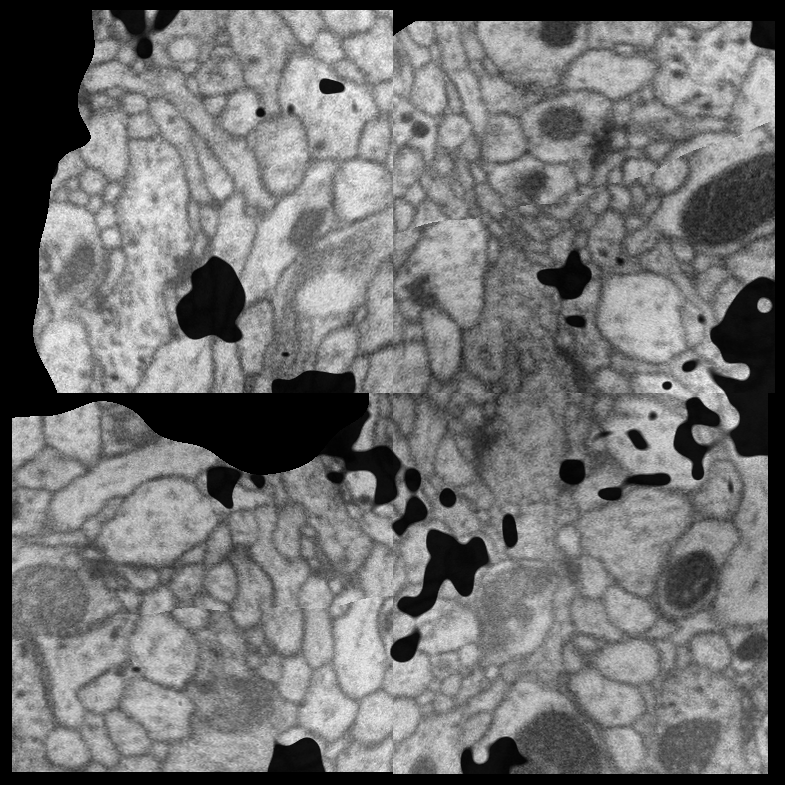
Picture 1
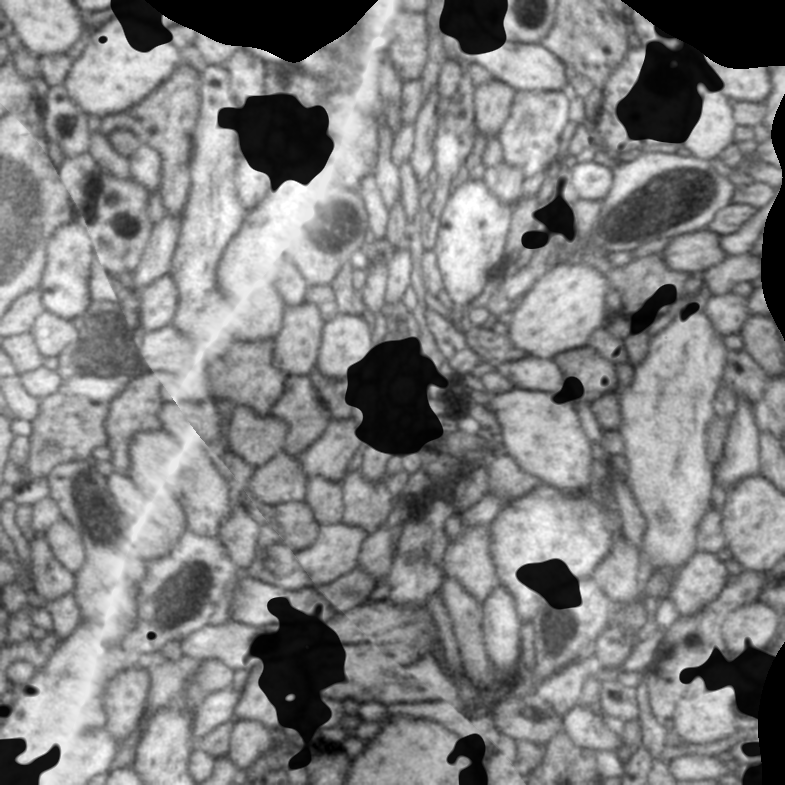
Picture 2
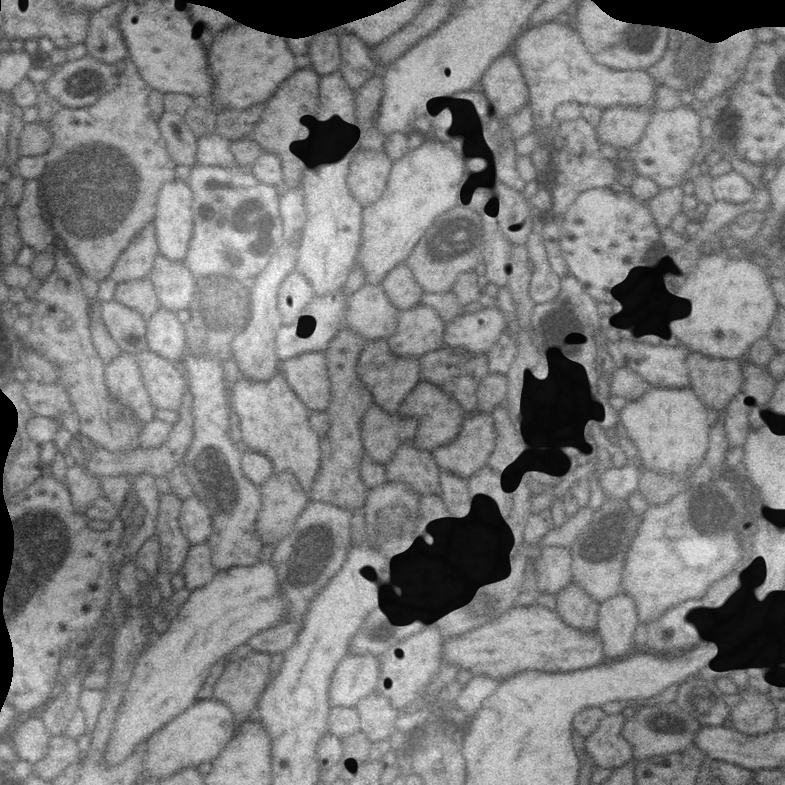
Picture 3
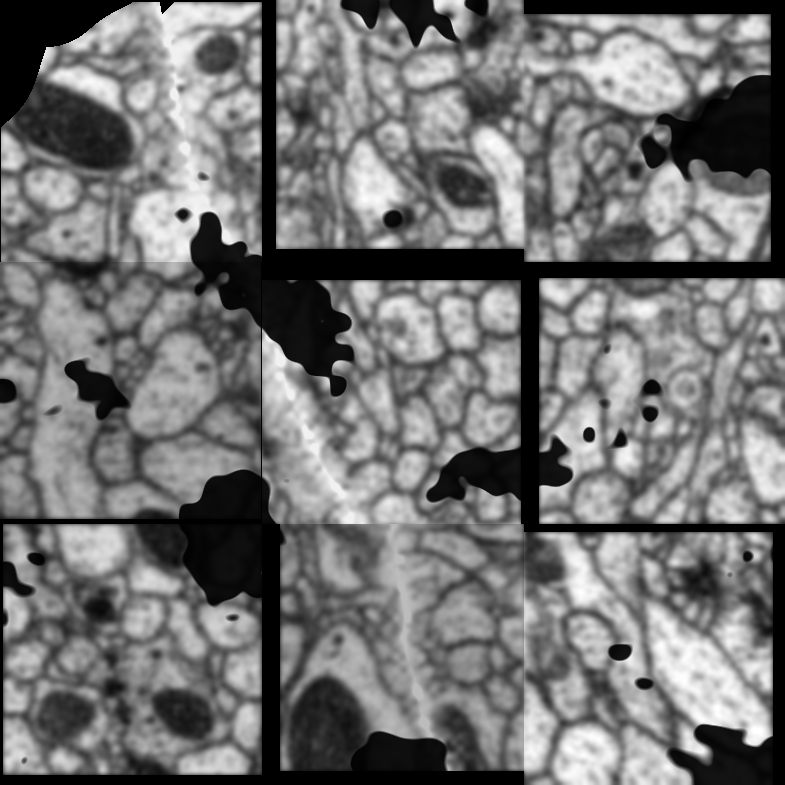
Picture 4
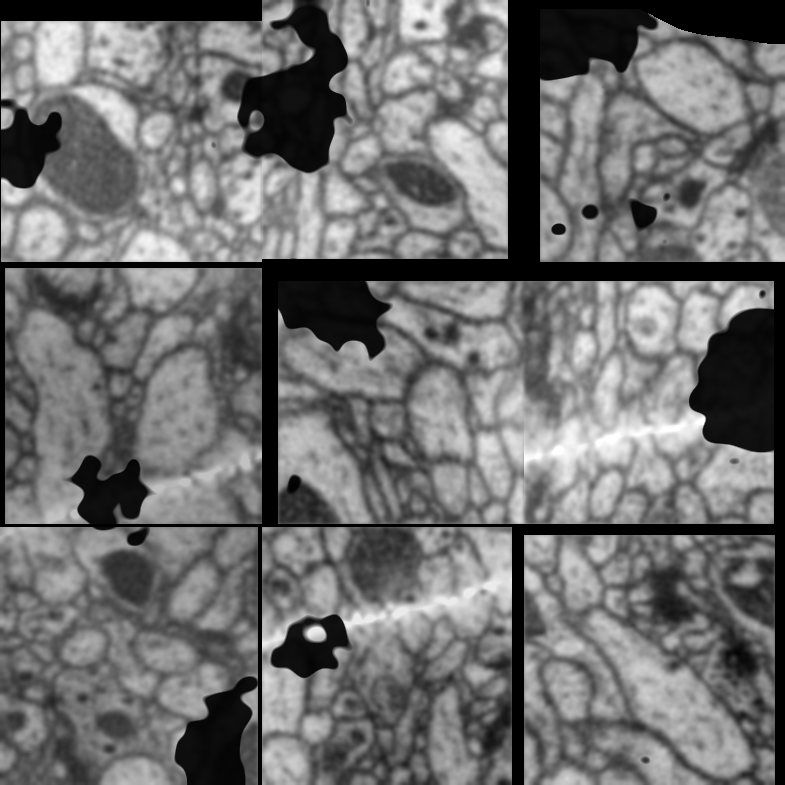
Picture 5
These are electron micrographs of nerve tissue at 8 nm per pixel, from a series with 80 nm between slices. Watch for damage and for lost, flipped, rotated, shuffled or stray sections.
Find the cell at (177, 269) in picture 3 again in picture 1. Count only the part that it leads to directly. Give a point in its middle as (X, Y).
(162, 709)

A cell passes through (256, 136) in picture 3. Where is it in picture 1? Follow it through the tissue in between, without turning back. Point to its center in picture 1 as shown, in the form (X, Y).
(284, 620)

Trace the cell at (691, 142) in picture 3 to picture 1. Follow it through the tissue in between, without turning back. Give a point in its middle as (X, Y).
(570, 129)

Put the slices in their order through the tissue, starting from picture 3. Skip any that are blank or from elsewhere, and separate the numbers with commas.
3, 2, 5, 4, 1

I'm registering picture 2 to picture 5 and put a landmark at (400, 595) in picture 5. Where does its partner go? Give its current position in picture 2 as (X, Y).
(85, 364)

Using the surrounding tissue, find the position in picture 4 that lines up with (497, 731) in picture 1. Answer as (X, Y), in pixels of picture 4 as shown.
(373, 691)

